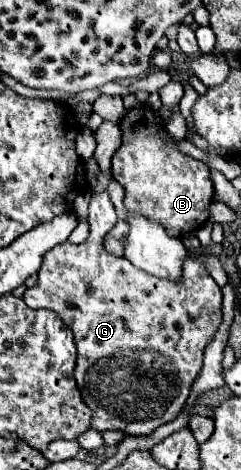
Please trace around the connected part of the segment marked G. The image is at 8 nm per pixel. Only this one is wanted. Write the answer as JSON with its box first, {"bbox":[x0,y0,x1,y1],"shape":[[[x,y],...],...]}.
{"bbox":[22,192,222,436],"shape":[[[106,192],[90,200],[88,214],[90,234],[86,242],[70,246],[70,242],[48,250],[42,258],[40,280],[34,288],[28,288],[22,300],[30,308],[54,310],[62,322],[74,332],[74,342],[78,346],[76,360],[76,382],[82,392],[82,400],[94,410],[92,428],[98,432],[120,430],[132,436],[148,436],[158,426],[174,420],[192,388],[194,378],[202,368],[204,348],[212,342],[220,322],[222,322],[222,292],[216,280],[206,272],[206,268],[192,258],[184,262],[184,276],[180,282],[168,282],[156,278],[132,266],[126,258],[118,258],[104,250],[102,236],[106,236],[116,224],[116,212]]]}

